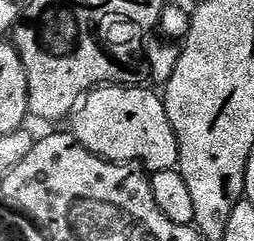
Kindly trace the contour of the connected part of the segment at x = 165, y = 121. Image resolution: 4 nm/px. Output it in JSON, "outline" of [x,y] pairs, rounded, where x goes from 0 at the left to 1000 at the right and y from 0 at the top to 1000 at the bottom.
{"outline":[[[417,353],[366,369],[319,415],[280,473],[276,544],[307,577],[323,610],[339,610],[370,643],[421,668],[531,676],[571,705],[693,701],[709,676],[709,614],[685,527],[661,490],[642,398],[626,382],[594,386],[583,361],[512,353]]]}

